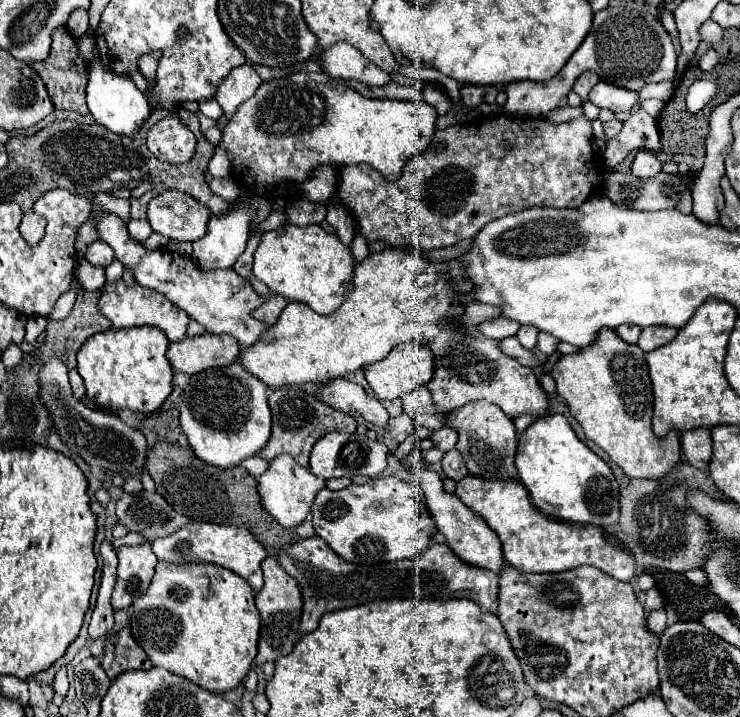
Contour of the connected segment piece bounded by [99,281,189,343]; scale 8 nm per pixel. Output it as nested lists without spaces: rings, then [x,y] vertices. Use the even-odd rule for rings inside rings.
[[[123,281],[117,283],[105,283],[105,287],[101,289],[101,301],[99,301],[99,309],[103,311],[103,315],[113,323],[113,327],[117,329],[129,329],[129,327],[157,327],[161,329],[167,339],[171,343],[181,341],[187,333],[187,325],[189,325],[189,315],[183,313],[183,309],[179,309],[177,305],[173,305],[171,301],[165,301],[165,297],[161,297],[161,293],[151,291],[151,289],[141,289],[139,285],[123,285]]]

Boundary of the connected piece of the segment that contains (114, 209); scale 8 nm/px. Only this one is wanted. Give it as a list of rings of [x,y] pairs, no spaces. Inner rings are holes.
[[[99,193],[95,195],[95,201],[109,213],[115,213],[119,217],[123,217],[125,221],[129,221],[129,199],[119,199],[111,193]]]

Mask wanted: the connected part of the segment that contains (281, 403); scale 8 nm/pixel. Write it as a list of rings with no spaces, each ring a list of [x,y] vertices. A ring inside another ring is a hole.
[[[291,385],[289,389],[275,389],[269,395],[269,407],[273,413],[273,433],[269,443],[265,445],[265,449],[259,453],[265,461],[273,461],[277,455],[291,455],[299,465],[309,467],[309,455],[313,445],[327,433],[331,431],[343,431],[343,433],[353,433],[357,423],[351,415],[333,409],[329,405],[323,405],[321,401],[317,401],[311,391],[309,385]]]

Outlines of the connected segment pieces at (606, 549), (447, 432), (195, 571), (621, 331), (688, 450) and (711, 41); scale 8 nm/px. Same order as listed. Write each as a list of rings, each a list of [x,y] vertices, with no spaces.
[[[467,475],[457,483],[455,495],[473,509],[487,525],[499,535],[505,561],[527,573],[559,573],[581,565],[593,565],[603,573],[619,579],[631,581],[635,575],[635,557],[629,549],[615,547],[607,541],[601,527],[591,525],[567,525],[545,517],[537,507],[533,507],[529,493],[517,479],[485,481]]]
[[[441,427],[441,429],[437,429],[437,431],[431,433],[431,441],[435,443],[437,449],[449,451],[457,443],[457,431],[453,427]]]
[[[159,561],[153,581],[143,597],[133,603],[131,633],[155,667],[163,667],[205,691],[225,693],[235,689],[247,675],[255,655],[261,617],[255,607],[255,591],[243,577],[213,563],[167,563]]]
[[[621,325],[621,327],[617,327],[615,331],[617,331],[617,335],[619,335],[623,341],[627,341],[627,343],[637,343],[641,329],[639,329],[637,325]]]
[[[705,427],[683,431],[681,449],[687,463],[691,463],[697,469],[707,469],[711,459],[711,431]]]
[[[711,19],[701,25],[699,33],[701,33],[701,35],[699,35],[701,43],[705,43],[709,49],[713,49],[713,45],[723,39],[723,29],[721,29],[715,21],[711,21]]]

